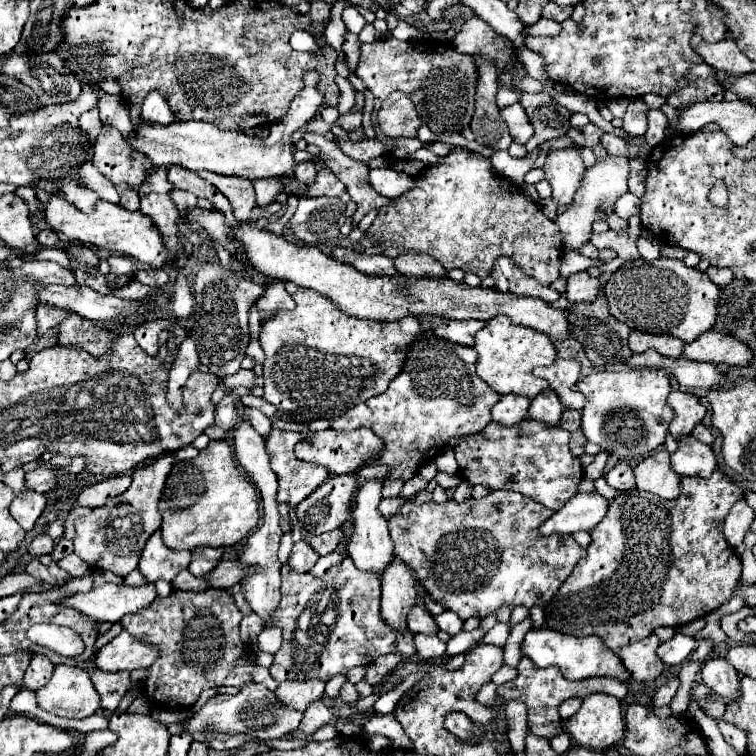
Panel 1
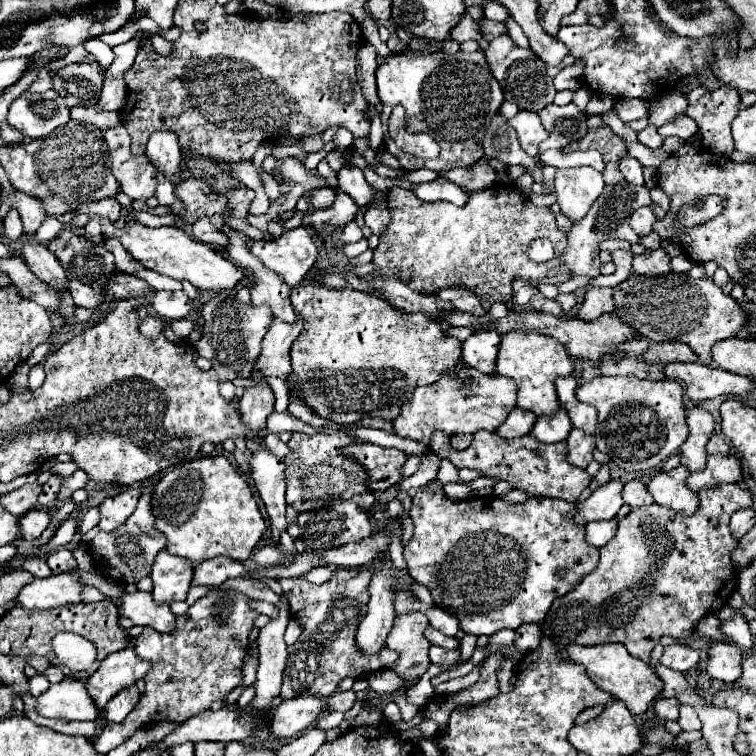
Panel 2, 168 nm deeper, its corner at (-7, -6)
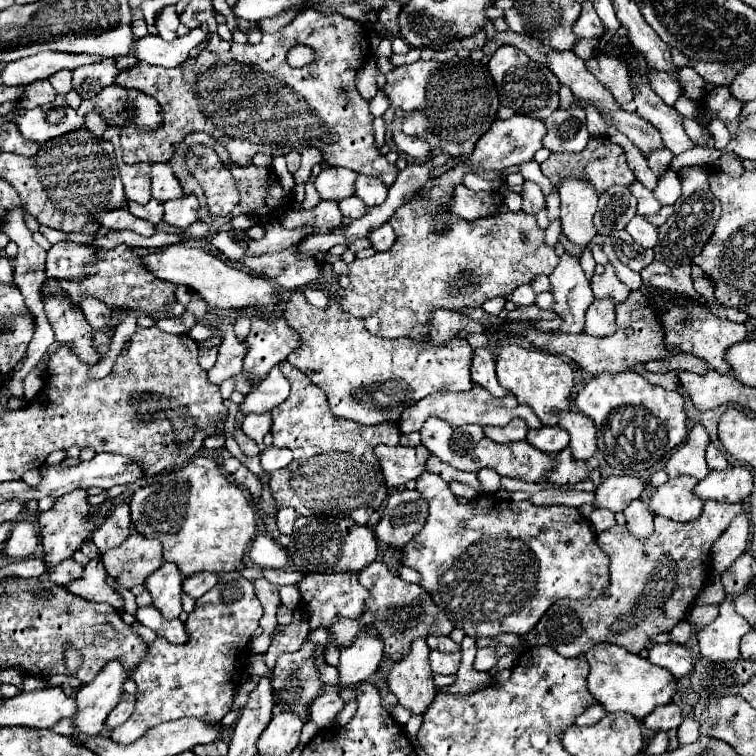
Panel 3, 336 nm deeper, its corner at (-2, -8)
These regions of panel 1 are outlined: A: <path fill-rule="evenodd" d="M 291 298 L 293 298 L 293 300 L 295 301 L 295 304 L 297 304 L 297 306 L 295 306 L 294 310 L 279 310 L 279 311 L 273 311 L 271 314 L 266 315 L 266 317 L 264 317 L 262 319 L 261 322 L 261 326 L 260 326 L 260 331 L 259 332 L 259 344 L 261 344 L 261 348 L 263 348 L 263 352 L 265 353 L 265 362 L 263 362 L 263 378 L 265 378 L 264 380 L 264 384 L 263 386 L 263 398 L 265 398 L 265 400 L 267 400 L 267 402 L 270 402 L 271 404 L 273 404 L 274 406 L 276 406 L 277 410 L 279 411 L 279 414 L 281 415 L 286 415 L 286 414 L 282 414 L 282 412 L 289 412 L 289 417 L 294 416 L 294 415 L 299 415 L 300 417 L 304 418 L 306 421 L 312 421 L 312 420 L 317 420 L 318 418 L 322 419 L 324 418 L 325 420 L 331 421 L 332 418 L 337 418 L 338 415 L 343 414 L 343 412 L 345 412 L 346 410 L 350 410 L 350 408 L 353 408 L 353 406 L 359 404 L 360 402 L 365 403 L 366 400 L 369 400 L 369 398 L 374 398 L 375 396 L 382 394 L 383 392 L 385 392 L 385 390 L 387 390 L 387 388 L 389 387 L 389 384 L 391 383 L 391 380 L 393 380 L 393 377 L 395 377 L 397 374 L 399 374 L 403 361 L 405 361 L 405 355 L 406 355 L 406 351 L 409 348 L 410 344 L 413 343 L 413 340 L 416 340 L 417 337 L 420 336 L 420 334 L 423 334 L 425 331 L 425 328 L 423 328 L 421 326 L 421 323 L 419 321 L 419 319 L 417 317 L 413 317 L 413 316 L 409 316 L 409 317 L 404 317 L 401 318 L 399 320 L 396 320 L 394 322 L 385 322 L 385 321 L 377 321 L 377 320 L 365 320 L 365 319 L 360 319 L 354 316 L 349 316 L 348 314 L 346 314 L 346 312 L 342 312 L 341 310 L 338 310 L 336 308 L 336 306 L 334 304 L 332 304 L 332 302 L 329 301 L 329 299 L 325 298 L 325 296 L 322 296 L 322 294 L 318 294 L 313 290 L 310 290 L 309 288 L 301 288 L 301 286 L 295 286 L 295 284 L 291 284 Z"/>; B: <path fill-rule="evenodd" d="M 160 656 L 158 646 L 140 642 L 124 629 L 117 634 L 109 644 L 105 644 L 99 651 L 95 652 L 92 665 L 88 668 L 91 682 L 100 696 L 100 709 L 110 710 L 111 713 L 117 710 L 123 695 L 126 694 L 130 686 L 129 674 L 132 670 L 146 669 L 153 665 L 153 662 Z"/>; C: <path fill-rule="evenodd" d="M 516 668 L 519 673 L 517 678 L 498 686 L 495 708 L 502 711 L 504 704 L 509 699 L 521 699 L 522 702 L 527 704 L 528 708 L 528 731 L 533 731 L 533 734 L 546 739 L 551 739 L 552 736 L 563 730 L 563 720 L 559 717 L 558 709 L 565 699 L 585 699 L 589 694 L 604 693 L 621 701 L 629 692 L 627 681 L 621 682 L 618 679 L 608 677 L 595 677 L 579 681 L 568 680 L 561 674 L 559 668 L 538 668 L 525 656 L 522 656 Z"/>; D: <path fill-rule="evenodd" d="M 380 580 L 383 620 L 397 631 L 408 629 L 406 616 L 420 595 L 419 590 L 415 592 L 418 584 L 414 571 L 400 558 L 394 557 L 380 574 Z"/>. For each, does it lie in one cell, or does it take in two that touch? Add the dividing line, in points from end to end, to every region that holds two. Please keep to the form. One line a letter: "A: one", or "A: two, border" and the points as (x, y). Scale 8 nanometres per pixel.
A: one
B: two, border (91, 665), (105, 671), (126, 670), (129, 672)
C: one
D: one

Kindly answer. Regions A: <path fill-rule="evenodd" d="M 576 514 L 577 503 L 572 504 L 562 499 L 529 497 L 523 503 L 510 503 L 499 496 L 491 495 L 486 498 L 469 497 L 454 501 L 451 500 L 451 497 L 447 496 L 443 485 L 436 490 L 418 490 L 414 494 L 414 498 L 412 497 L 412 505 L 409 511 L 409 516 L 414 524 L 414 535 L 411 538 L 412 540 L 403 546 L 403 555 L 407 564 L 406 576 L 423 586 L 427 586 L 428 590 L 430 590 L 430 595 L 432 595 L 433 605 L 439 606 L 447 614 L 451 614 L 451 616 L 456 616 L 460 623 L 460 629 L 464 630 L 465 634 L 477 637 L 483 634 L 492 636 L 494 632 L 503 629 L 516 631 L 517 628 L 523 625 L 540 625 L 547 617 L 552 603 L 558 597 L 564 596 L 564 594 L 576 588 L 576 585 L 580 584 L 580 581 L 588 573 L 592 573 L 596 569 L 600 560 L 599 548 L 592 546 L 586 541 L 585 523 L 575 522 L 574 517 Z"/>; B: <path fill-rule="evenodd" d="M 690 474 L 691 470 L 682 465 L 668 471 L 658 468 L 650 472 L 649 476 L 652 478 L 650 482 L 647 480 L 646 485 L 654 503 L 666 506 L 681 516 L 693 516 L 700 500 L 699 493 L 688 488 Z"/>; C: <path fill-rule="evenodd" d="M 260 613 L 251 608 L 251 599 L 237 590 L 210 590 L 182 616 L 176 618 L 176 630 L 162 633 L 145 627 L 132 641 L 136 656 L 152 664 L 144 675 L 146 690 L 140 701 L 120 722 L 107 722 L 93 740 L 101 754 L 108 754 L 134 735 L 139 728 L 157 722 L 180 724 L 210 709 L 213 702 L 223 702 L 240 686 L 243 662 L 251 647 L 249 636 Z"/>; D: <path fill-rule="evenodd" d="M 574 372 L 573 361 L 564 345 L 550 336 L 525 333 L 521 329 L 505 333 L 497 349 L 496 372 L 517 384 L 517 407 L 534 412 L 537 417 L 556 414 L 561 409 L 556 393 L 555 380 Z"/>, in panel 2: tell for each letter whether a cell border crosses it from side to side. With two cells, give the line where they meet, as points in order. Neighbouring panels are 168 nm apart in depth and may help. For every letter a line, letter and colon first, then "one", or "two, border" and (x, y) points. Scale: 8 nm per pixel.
A: one
B: one
C: one
D: one

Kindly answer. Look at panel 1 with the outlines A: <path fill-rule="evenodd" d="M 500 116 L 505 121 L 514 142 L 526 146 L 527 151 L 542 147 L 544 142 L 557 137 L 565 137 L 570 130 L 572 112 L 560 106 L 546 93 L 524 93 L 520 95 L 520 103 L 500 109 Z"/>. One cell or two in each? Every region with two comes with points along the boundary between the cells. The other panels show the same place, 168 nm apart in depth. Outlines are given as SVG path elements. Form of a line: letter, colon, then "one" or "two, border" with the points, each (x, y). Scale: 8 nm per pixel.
A: two, border (520, 102), (534, 129), (526, 144)

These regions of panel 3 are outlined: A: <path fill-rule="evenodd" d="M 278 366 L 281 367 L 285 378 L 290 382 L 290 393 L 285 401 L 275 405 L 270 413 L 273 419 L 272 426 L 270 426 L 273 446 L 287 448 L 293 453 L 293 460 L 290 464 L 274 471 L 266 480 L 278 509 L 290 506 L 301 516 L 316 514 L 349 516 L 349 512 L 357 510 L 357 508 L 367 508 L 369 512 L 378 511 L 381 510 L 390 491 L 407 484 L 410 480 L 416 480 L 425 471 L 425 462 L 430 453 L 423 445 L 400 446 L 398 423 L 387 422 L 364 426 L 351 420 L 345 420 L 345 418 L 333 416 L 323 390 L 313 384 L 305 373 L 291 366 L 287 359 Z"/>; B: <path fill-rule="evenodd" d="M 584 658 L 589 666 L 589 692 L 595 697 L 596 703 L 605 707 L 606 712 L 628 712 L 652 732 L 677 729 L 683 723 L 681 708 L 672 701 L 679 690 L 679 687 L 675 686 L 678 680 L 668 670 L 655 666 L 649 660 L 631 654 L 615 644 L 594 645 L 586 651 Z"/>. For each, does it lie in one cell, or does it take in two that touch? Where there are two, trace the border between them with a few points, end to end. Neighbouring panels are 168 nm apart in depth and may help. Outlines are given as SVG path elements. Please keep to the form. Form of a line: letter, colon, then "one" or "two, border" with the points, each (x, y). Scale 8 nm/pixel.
A: two, border (398, 445), (382, 442), (373, 449), (384, 484), (390, 490)
B: two, border (672, 701), (657, 705), (642, 721)

